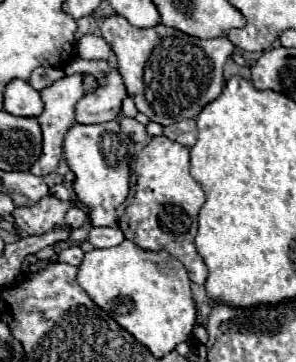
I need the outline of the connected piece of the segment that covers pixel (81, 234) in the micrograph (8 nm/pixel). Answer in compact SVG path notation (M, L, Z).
M89 223L85 227L81 227L81 229L71 229L69 231L69 237L65 241L67 243L83 243L87 239L87 235L89 235L89 229L91 229Z

